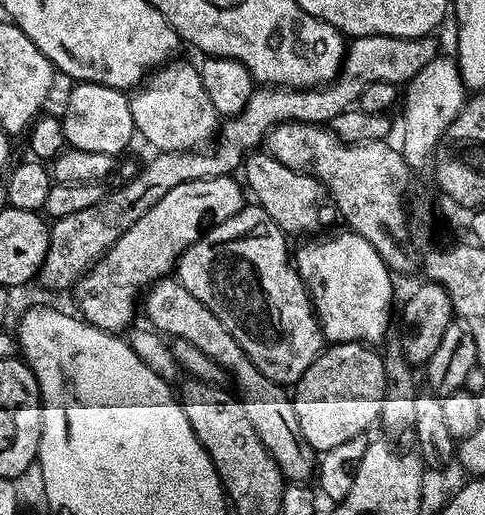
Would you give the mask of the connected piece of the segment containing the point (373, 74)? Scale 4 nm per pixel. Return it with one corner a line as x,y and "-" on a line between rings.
432,36
352,38
347,43
340,71
331,82
311,90
265,85
253,89
250,100
246,100
246,108
242,108
242,112
235,114
233,118
224,118
219,123
218,133
207,148
153,153
153,158
148,163
145,161
133,178
117,185
117,190
109,189
102,200
90,204
90,208
82,208
82,212
73,212
70,216
55,219
48,232
46,260
42,260
38,282
48,290
71,291
76,281
94,265
97,258
116,243
118,236
122,236
122,232
126,232
126,228
130,228
130,224
134,224
138,216
146,216
146,212
154,208
154,204
158,204
158,200
162,200
162,196
166,196
170,188
178,188
178,184
186,184
190,180
217,178
223,174
235,175
243,167
246,155
255,151
263,143
268,131
275,126
283,122
306,122
315,126
331,123
332,118
343,110
353,109
370,84
385,82
398,88
403,87
414,76
418,76
418,72
422,72
422,68
426,68
430,60
438,57
434,39

